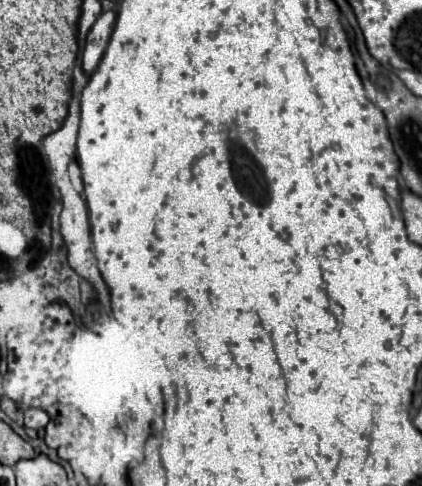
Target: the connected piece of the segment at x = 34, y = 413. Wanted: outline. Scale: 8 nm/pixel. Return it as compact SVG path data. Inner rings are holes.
M26 408L24 410L24 426L26 428L44 428L50 422L50 416L44 410L38 408Z

